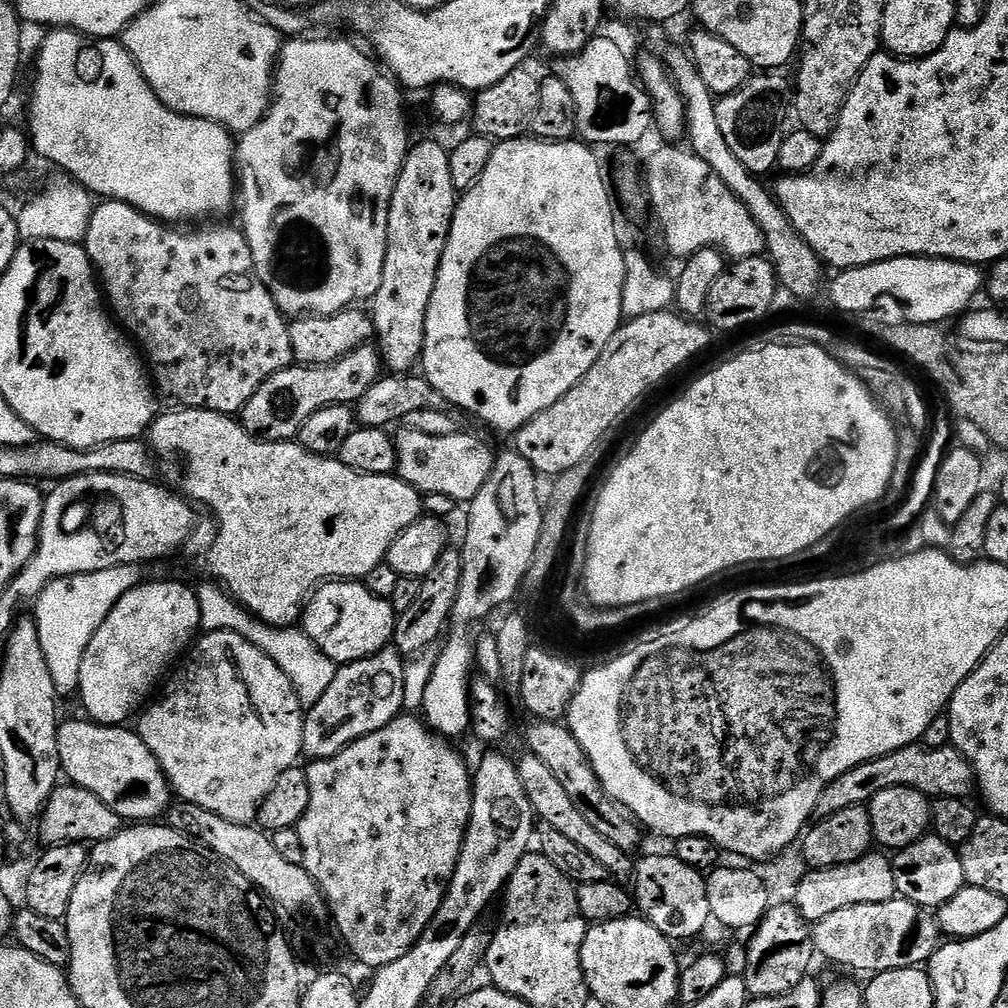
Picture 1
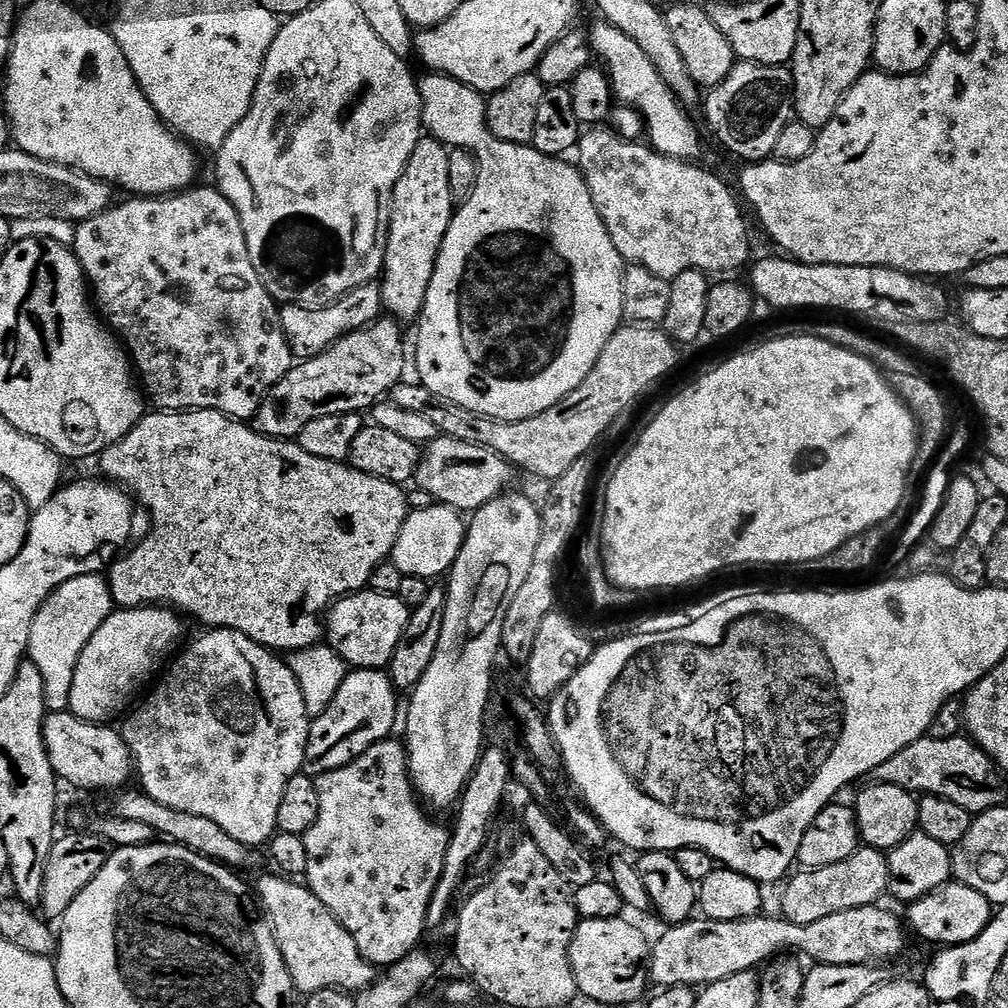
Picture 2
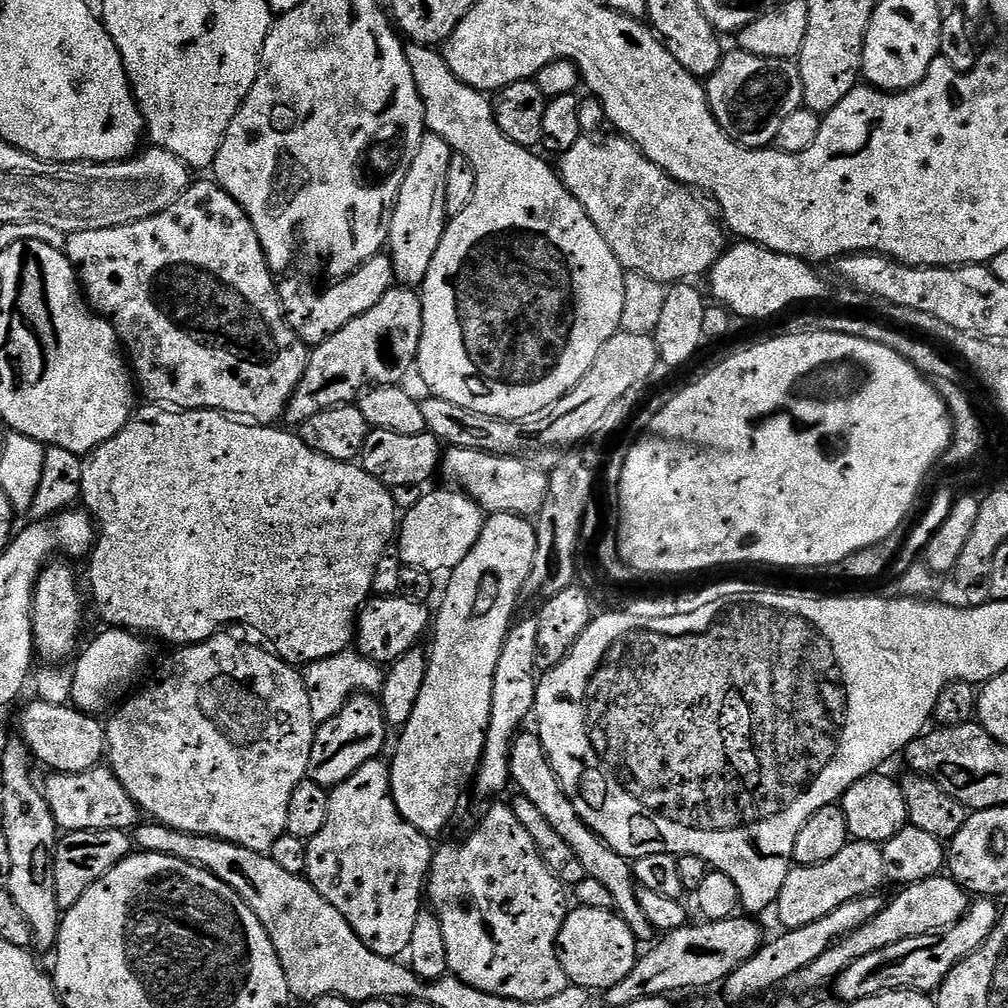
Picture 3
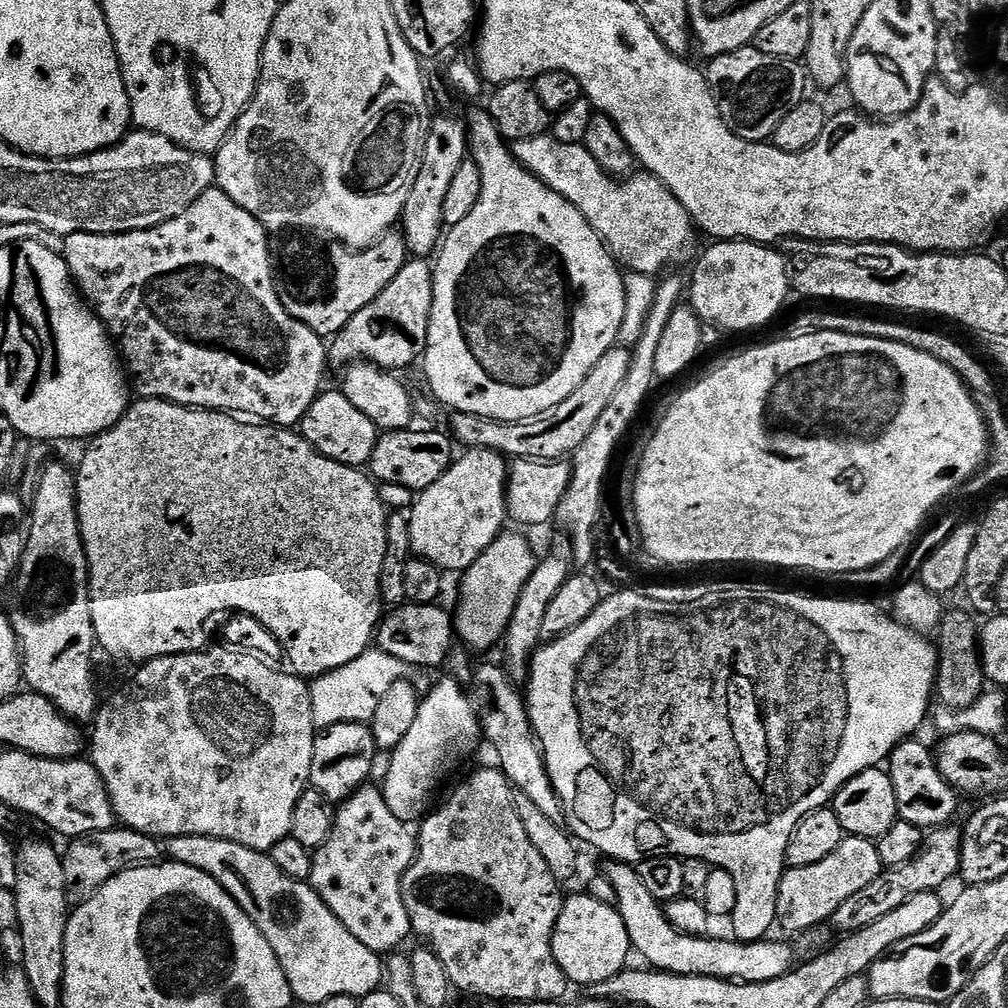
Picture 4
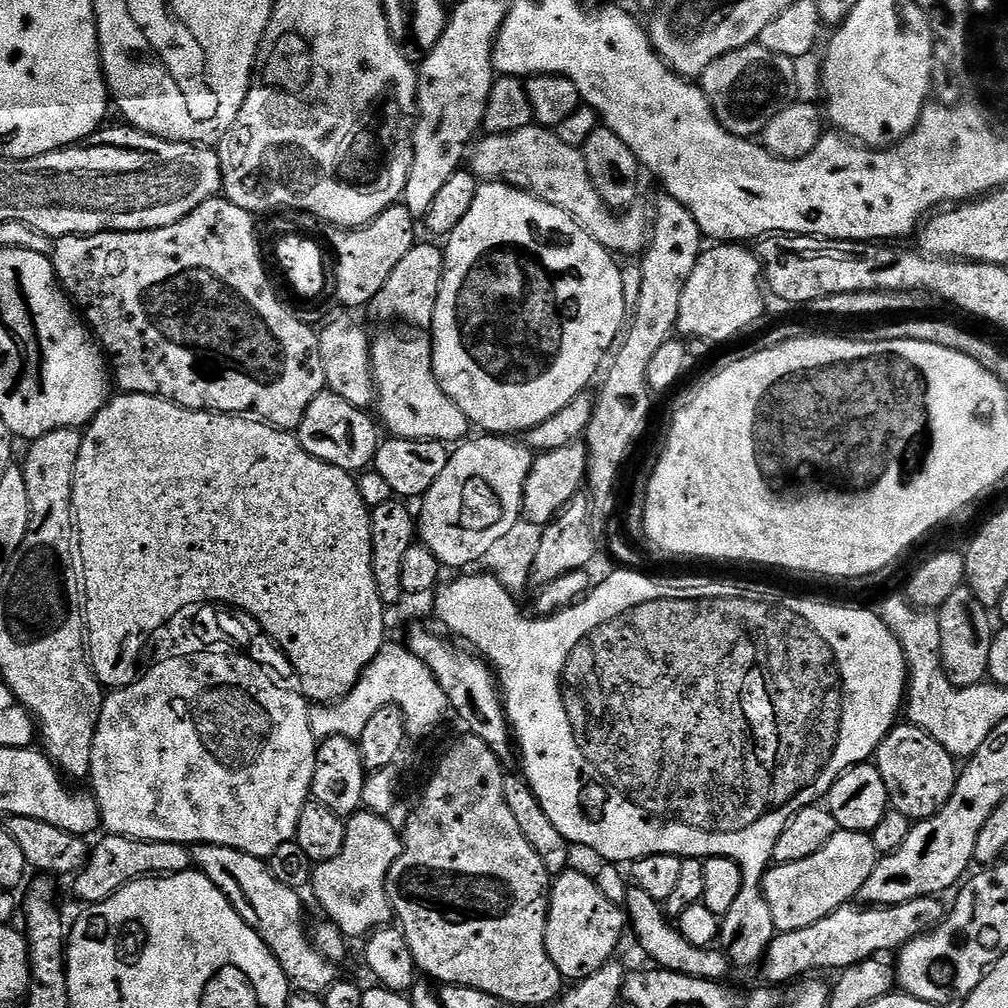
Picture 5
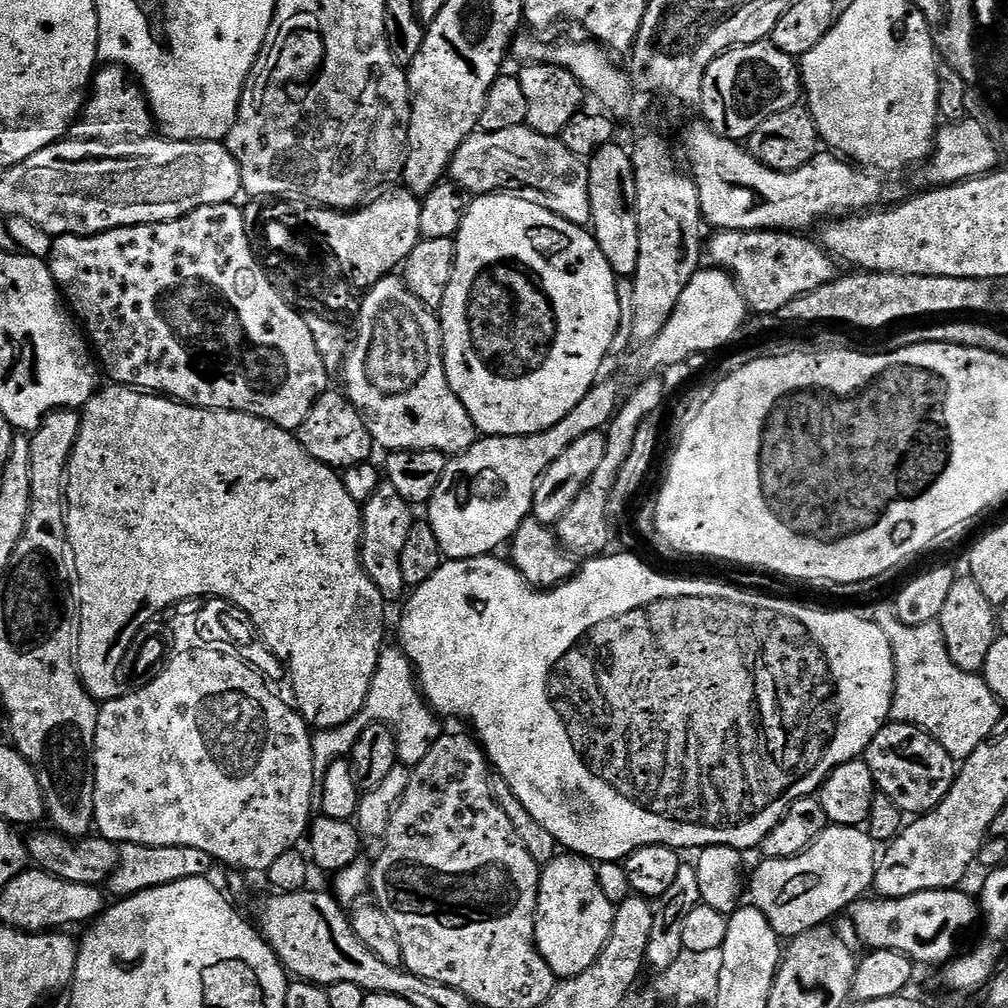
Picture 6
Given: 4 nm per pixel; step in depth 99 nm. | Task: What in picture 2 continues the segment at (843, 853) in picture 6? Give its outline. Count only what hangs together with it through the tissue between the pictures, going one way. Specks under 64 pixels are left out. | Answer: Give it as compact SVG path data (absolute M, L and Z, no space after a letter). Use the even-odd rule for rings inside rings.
M862 846L850 858L846 858L846 862L797 871L784 886L783 919L791 924L818 922L818 918L826 918L826 914L838 914L838 910L854 910L867 904L876 904L879 896L887 892L887 855L879 848Z

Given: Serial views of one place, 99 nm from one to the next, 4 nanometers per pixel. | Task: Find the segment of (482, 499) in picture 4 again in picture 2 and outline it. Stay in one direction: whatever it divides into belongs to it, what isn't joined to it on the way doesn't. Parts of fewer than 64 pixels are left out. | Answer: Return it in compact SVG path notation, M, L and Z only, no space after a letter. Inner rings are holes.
M436 502L428 509L409 511L406 522L398 534L398 542L394 542L394 550L390 562L398 566L404 576L413 576L423 580L435 581L435 576L451 573L452 563L464 545L466 520L456 509L447 504Z

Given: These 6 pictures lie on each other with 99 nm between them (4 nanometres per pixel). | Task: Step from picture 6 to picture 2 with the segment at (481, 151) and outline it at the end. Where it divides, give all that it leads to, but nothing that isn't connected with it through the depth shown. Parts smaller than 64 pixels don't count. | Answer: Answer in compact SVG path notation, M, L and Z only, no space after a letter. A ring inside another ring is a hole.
M608 126L585 131L580 138L579 152L578 167L584 173L590 198L594 198L594 206L610 234L610 242L614 242L625 262L641 264L650 274L658 274L658 278L669 282L691 268L713 274L732 272L749 263L748 224L744 221L745 209L737 193L732 193L714 173L699 168L699 163L663 156L647 143L625 140Z

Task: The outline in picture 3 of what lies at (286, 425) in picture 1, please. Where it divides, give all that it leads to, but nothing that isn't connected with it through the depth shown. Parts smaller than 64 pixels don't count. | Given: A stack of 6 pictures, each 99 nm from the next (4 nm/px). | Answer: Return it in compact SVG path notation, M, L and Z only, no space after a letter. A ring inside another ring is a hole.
M394 286L374 310L366 310L362 318L342 326L334 338L315 345L308 357L306 374L294 390L283 419L299 426L314 418L314 414L322 414L322 410L356 404L370 388L399 385L403 381L400 379L416 368L424 329L423 309L423 299L413 289Z

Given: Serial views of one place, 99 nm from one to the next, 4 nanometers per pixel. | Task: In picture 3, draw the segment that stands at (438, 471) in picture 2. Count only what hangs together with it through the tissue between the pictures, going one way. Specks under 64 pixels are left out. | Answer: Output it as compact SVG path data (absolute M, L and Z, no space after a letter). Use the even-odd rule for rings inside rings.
M449 447L442 456L442 476L444 472L445 478L452 483L449 485L455 486L459 491L471 496L484 509L485 513L501 512L502 514L532 518L540 513L547 500L549 482L549 473L547 471L543 472L540 468L535 468L532 464L535 463L515 456L495 456L482 450Z

